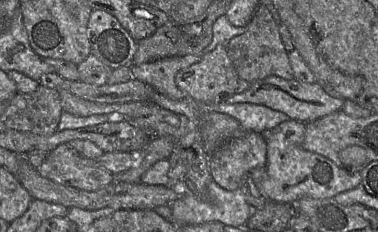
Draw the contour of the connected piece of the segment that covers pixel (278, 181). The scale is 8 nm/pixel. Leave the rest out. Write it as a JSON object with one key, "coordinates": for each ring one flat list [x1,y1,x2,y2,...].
{"coordinates":[[289,119,270,130,265,138,267,177,263,180,261,189,269,202,295,204,301,198,333,198,361,183,360,172,349,173,337,167,330,159,303,148,305,126,306,123]]}

